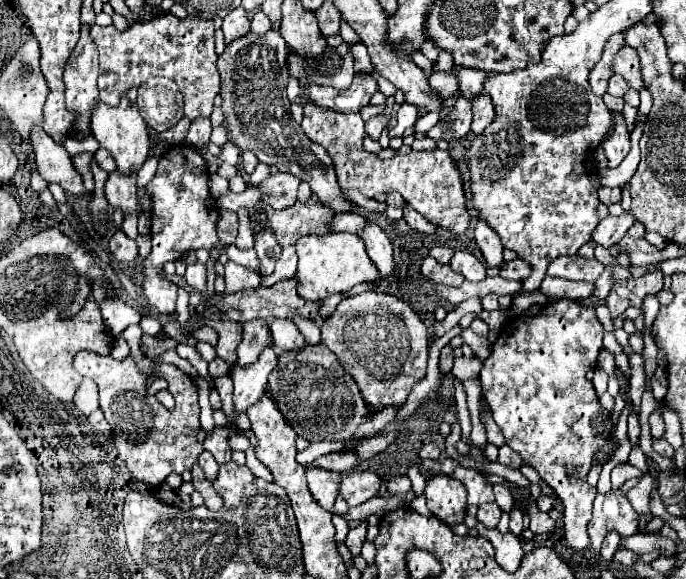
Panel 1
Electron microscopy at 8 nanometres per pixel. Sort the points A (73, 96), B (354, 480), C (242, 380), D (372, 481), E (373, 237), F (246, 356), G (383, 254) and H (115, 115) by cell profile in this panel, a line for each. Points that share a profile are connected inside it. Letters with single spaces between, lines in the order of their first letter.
A
B D
C
E G
F
H

